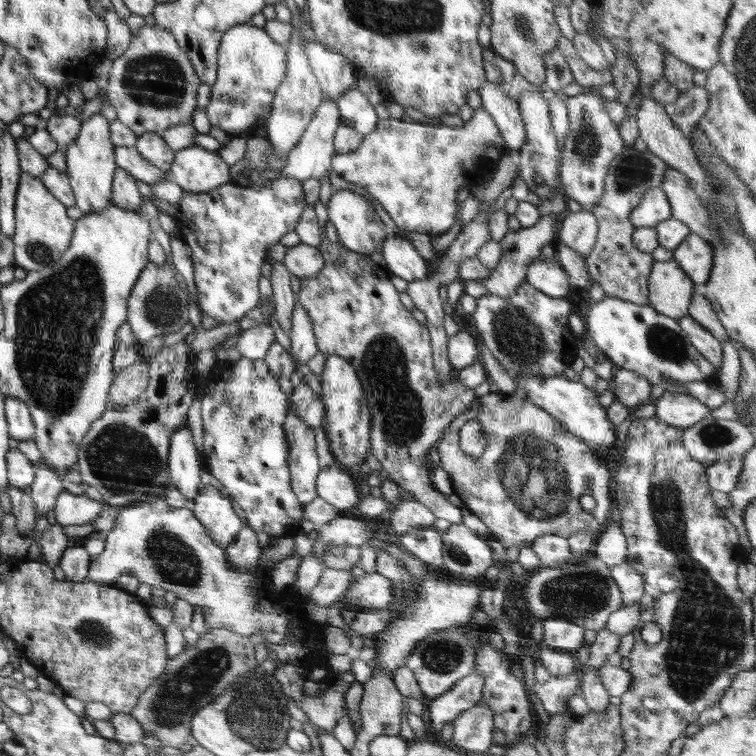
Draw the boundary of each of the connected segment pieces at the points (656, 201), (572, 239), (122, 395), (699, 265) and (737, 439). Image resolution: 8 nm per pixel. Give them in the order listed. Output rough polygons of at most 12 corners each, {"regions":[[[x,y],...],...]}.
{"regions":[[[661,187],[646,192],[630,213],[635,226],[655,227],[671,217]],[[589,210],[568,212],[556,241],[587,258],[597,220]],[[138,361],[115,375],[107,409],[138,399],[149,383],[146,362]],[[690,233],[673,259],[698,289],[713,265],[710,242]],[[706,416],[684,429],[684,448],[706,466],[743,458],[748,426]]]}

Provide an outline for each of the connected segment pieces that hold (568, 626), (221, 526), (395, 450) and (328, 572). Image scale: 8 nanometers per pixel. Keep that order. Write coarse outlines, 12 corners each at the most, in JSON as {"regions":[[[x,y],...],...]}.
{"regions":[[[564,618],[543,620],[541,646],[579,654],[581,626]],[[202,485],[190,505],[223,549],[246,526],[230,500]],[[325,235],[296,297],[355,368],[383,478],[462,509],[427,457],[477,398],[440,386],[429,330],[387,267]],[[326,568],[308,594],[318,608],[345,594],[357,571]]]}

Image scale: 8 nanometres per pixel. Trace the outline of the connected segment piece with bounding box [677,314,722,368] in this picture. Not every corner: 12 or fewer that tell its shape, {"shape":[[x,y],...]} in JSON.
{"shape":[[689,314],[677,319],[710,364],[722,364],[721,342]]}

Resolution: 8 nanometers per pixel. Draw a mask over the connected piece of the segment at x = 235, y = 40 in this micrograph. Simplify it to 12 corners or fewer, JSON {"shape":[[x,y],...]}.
{"shape":[[244,23],[222,35],[206,114],[224,138],[256,136],[286,48]]}

